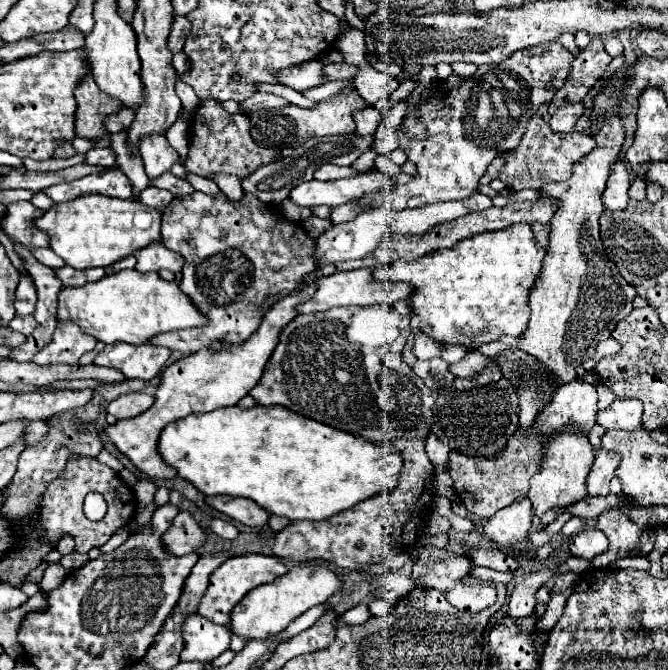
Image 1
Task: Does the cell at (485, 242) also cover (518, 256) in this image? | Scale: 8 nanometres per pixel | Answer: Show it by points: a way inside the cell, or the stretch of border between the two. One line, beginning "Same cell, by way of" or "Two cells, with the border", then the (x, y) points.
Same cell, by way of (517, 257)

